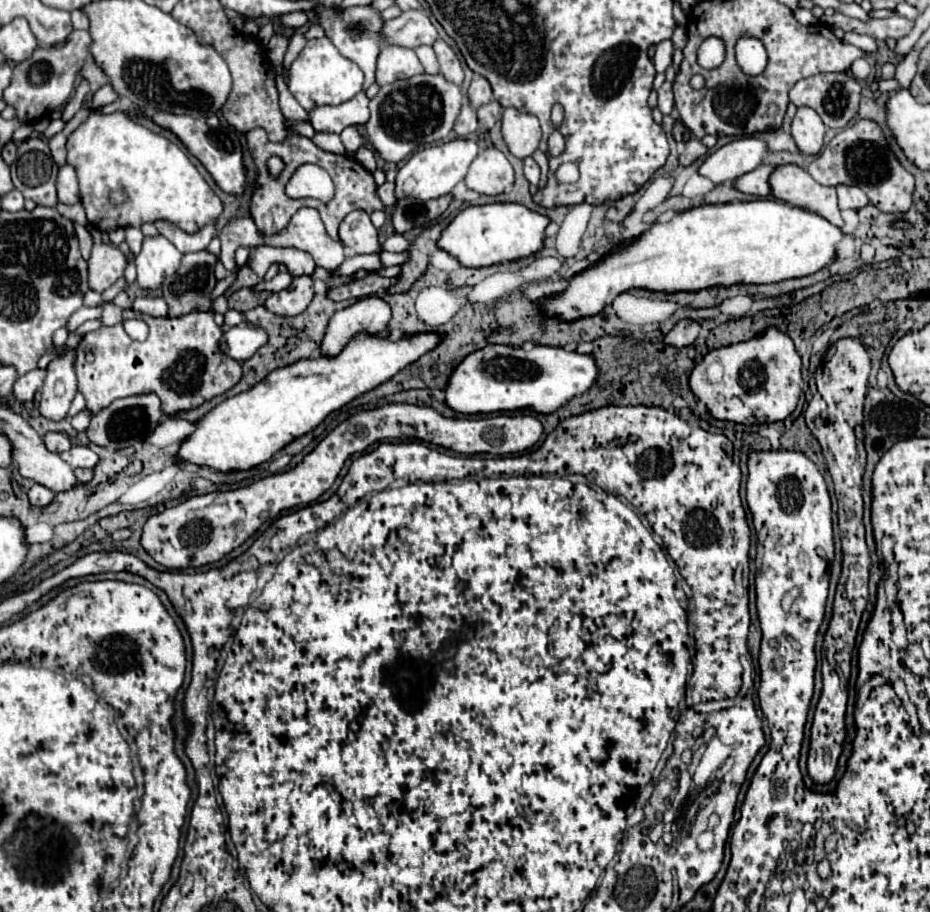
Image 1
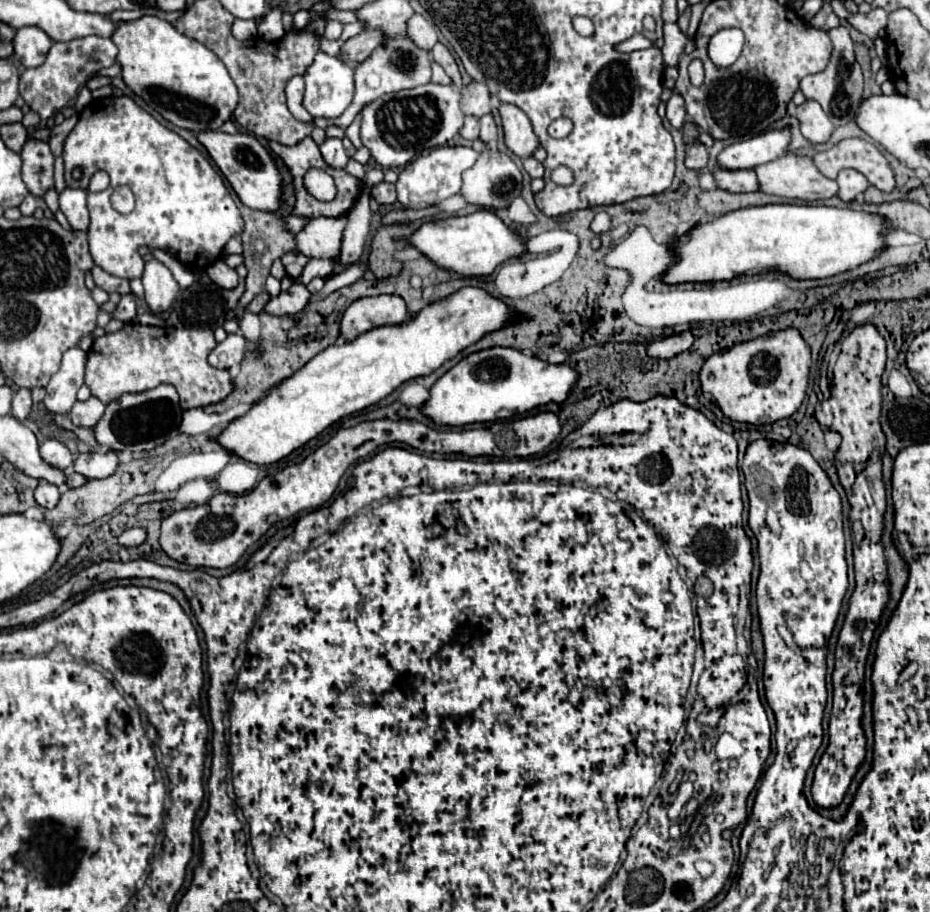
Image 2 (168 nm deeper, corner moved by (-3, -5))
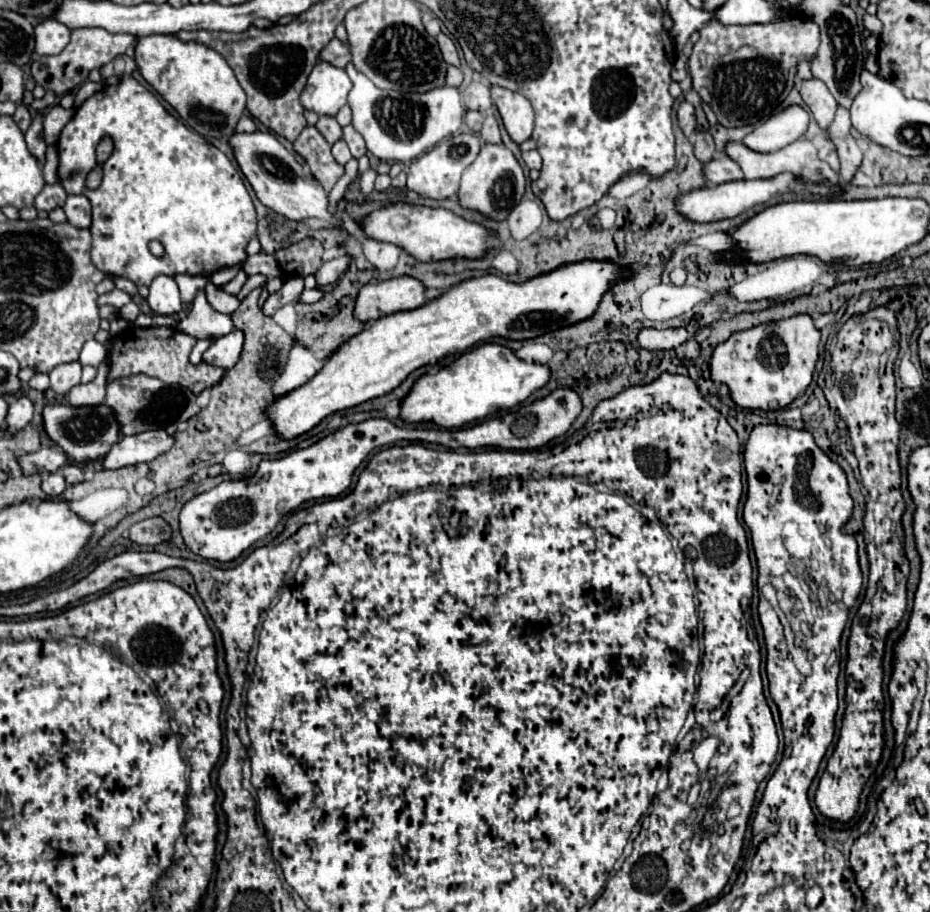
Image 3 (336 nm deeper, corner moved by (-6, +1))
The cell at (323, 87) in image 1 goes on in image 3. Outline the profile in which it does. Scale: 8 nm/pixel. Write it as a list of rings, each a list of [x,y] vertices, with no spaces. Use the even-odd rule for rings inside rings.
[[[328,61],[314,65],[302,91],[302,105],[318,115],[336,115],[348,101],[352,81],[348,73]]]

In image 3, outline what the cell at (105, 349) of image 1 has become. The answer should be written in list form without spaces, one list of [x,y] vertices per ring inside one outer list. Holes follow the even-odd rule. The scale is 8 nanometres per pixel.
[[[126,327],[122,333],[114,335],[110,339],[110,349],[108,349],[108,383],[122,379],[122,377],[132,377],[138,373],[144,373],[148,377],[158,377],[164,383],[176,383],[192,389],[194,395],[202,393],[208,387],[214,387],[222,375],[226,373],[222,367],[214,367],[206,361],[200,361],[198,365],[190,363],[190,351],[196,345],[196,337],[172,329],[172,327]]]

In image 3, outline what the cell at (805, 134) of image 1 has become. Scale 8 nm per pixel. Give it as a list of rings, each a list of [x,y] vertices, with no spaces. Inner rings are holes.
[[[810,79],[802,83],[800,95],[806,103],[806,107],[810,109],[810,113],[814,115],[816,123],[820,125],[820,129],[828,129],[828,125],[834,121],[834,113],[838,109],[834,97],[828,93],[828,87],[822,81]]]

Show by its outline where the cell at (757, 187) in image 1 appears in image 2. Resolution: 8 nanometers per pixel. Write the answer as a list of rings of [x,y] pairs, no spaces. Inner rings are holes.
[[[717,167],[713,171],[713,177],[715,177],[717,189],[725,189],[725,191],[731,191],[731,193],[759,191],[757,177],[751,169],[749,171],[729,171],[729,169]]]

